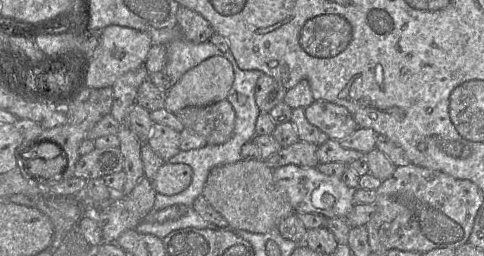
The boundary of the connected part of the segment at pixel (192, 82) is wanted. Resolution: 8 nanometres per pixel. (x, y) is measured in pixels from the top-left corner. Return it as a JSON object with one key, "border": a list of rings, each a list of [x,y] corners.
{"border":[[[222,56],[210,57],[186,72],[167,91],[164,109],[173,114],[184,107],[204,107],[227,99],[234,68]]]}

